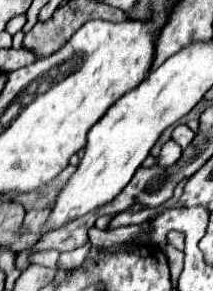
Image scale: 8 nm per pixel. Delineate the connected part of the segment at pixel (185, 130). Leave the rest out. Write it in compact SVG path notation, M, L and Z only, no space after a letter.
M180 123L180 125L176 125L174 131L172 131L172 139L174 139L182 149L186 149L186 147L192 143L192 139L194 139L194 131L192 131L188 125Z

